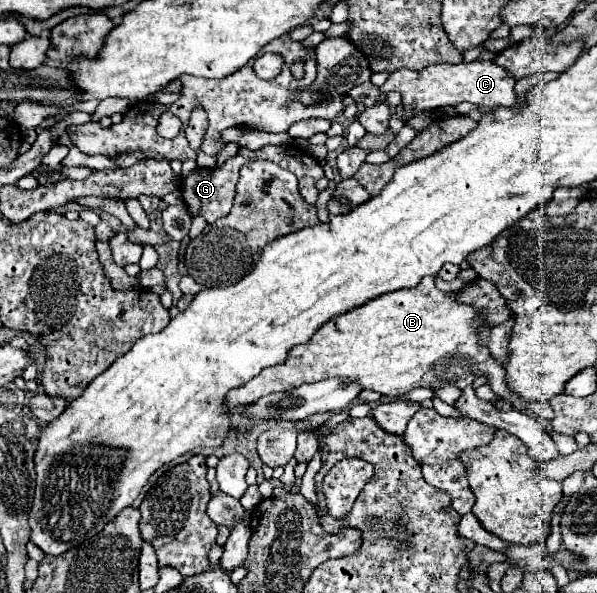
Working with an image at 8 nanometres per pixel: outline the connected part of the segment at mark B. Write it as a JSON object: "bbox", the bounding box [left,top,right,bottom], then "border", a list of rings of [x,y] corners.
{"bbox":[226,276,554,421],"border":[[[425,276],[418,287],[382,295],[382,299],[366,303],[366,307],[358,307],[358,311],[350,311],[350,315],[326,323],[326,327],[316,331],[310,343],[298,345],[290,351],[290,361],[270,367],[246,385],[230,391],[226,407],[234,409],[236,405],[248,405],[264,395],[290,391],[302,383],[316,383],[328,377],[344,377],[350,381],[360,379],[364,389],[396,397],[406,395],[416,387],[438,389],[444,383],[464,389],[476,377],[486,375],[498,397],[518,409],[530,407],[530,411],[543,413],[551,421],[554,413],[550,403],[524,403],[512,395],[504,381],[506,373],[502,365],[490,355],[488,347],[480,345],[480,329],[482,319],[476,307],[456,301],[452,293],[444,293],[436,287],[434,277]]]}

